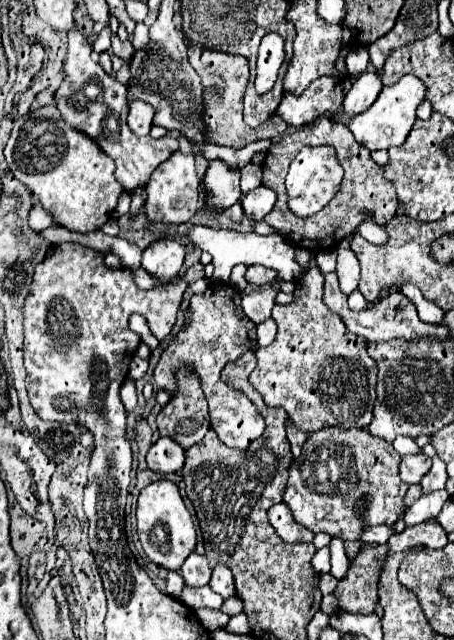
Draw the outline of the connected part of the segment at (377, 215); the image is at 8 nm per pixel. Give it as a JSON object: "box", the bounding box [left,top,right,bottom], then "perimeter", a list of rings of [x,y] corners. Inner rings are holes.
{"box":[263,117,399,251],"perimeter":[[[319,117],[313,123],[309,123],[301,129],[295,129],[291,133],[285,133],[283,137],[279,137],[277,141],[271,143],[267,157],[263,161],[263,185],[271,187],[277,193],[275,207],[271,209],[271,213],[265,215],[265,223],[269,223],[273,229],[277,229],[283,237],[289,237],[295,243],[295,247],[303,247],[309,251],[335,247],[341,239],[345,239],[349,235],[349,231],[353,231],[363,221],[363,211],[369,211],[373,215],[375,223],[385,225],[395,217],[395,213],[399,209],[395,187],[383,177],[383,169],[371,159],[371,151],[367,151],[367,147],[361,147],[355,141],[355,137],[347,129],[347,125],[337,123],[335,119],[329,119],[329,117]],[[307,145],[333,145],[337,151],[337,159],[339,159],[341,167],[345,169],[345,177],[343,177],[339,193],[323,207],[323,211],[301,219],[301,217],[293,215],[291,209],[287,207],[285,175],[287,175],[289,163]]]}

